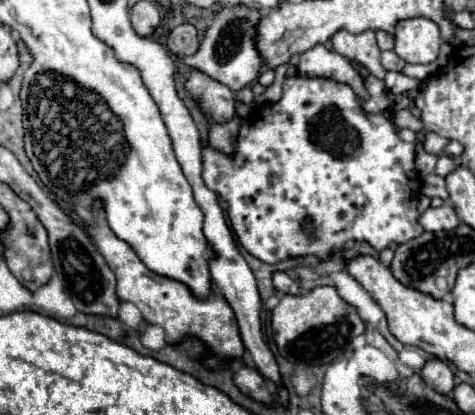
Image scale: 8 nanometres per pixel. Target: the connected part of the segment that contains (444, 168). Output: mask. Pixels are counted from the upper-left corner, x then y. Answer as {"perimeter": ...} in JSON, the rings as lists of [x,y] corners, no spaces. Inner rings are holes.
{"perimeter":[[[439,156],[437,160],[437,166],[435,166],[435,174],[439,176],[447,176],[449,172],[453,172],[453,168],[457,168],[457,162],[451,158],[451,156]]]}

